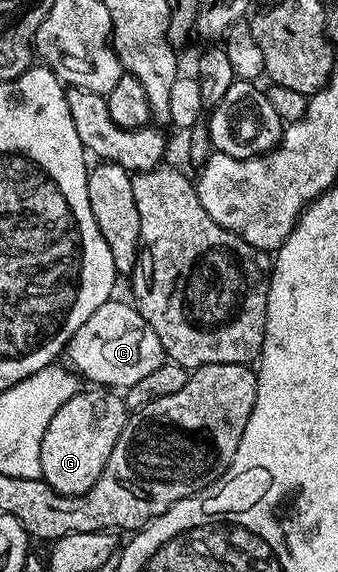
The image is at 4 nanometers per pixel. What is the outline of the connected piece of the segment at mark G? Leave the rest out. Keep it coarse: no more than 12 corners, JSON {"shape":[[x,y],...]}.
{"shape":[[110,388],[79,389],[48,420],[42,481],[100,480],[127,417]]}

